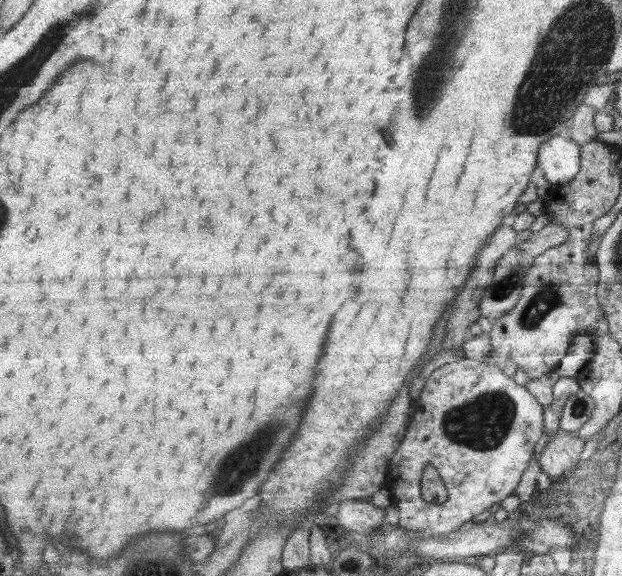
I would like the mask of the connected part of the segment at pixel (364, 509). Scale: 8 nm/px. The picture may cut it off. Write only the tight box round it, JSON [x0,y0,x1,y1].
[337,499,387,536]

